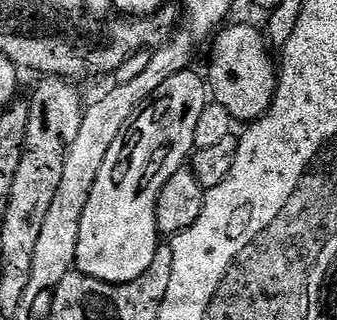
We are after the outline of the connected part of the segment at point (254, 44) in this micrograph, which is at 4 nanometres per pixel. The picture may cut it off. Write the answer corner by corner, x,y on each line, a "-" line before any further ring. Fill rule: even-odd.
245,23
229,26
222,26
212,40
213,56
209,59
207,83
212,98
223,105
227,113
231,113
234,121
241,122
242,119
242,124
248,125
267,113
277,92
279,67
274,56
273,59
269,56
271,47
262,32
260,35
255,28
248,27

